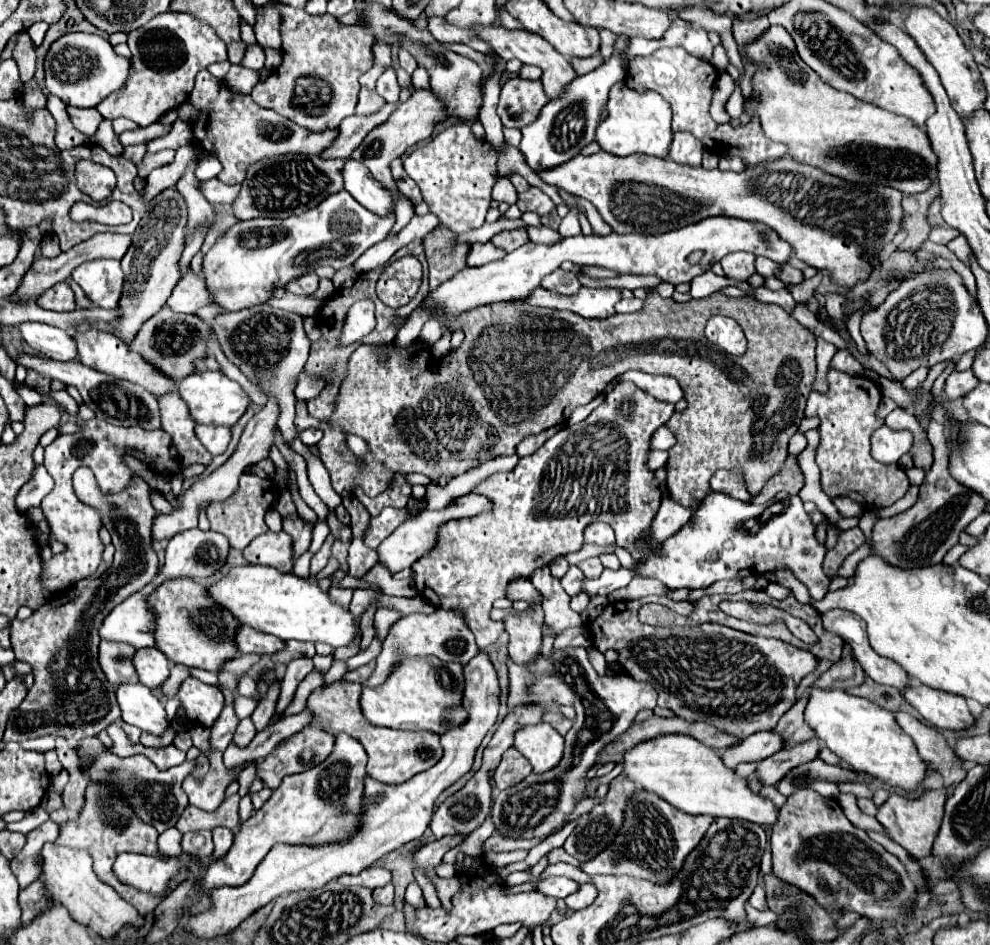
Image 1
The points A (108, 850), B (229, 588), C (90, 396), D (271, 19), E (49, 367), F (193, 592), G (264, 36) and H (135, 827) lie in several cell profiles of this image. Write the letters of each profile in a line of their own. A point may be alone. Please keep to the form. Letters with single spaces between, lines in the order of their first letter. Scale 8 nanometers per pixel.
A H
B
C E
D G
F

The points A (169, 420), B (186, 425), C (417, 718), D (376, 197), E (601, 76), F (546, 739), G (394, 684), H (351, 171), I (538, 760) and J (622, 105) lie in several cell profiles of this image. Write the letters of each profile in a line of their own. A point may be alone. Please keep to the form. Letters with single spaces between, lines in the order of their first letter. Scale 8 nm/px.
A B
C G
D H
E
F I
J

